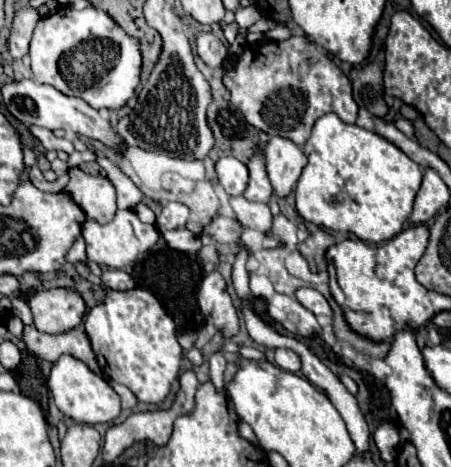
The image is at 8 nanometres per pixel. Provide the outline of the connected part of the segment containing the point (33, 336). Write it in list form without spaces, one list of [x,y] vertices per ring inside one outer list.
[[[24,327],[24,343],[30,353],[38,355],[48,363],[56,363],[60,355],[72,355],[80,359],[90,371],[94,371],[96,375],[102,375],[102,369],[98,367],[90,339],[80,329],[74,329],[64,335],[48,335],[48,333],[36,331],[36,327]]]

